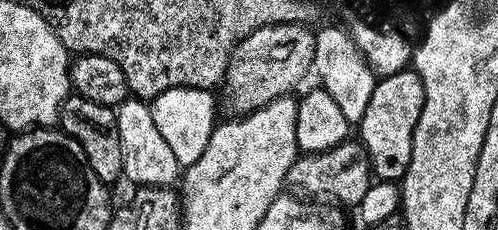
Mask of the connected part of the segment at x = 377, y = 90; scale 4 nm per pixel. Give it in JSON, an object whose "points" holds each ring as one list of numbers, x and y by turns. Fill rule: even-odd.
{"points":[[413,69,383,75,375,82,372,97,368,100,368,109,364,109,364,117,356,124,356,131,359,131,357,134,360,136,360,142,370,158,370,170,379,180,398,181,406,174,408,161,412,161,412,137,416,133,416,125,424,109,425,96,424,85,418,72]]}

